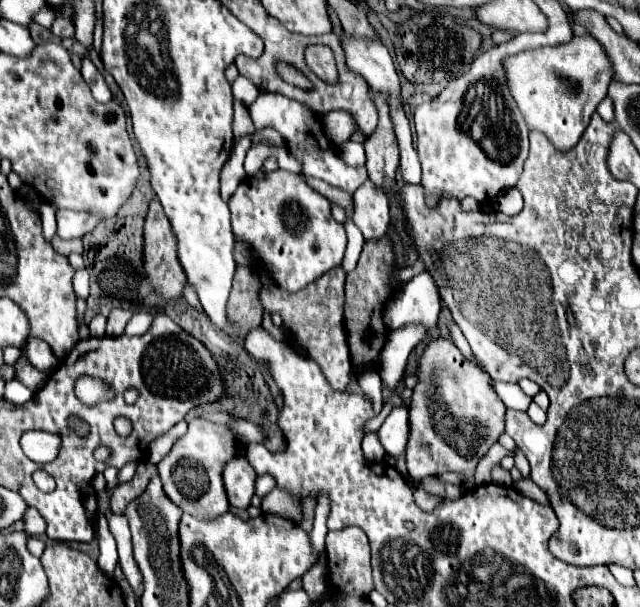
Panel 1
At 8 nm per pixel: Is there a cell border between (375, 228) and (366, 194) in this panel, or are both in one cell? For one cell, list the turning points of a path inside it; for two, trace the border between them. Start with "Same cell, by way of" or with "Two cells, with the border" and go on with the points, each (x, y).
Same cell, by way of (370, 211)

